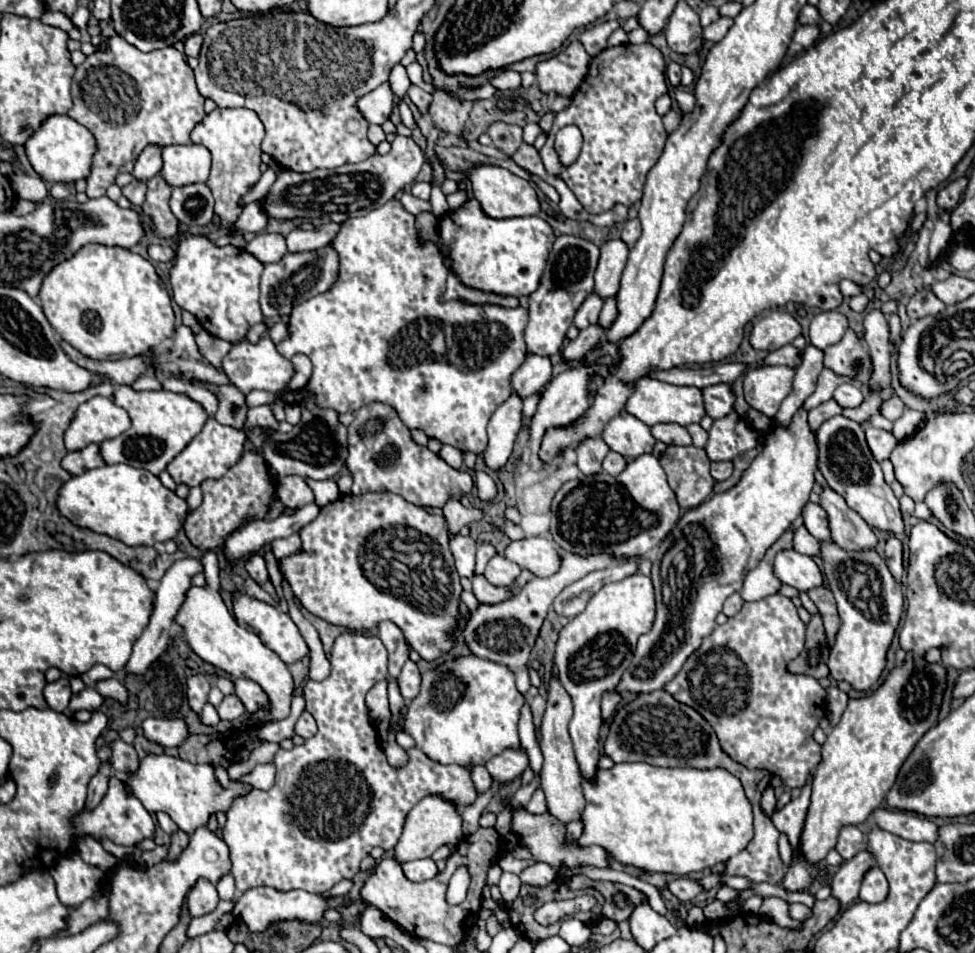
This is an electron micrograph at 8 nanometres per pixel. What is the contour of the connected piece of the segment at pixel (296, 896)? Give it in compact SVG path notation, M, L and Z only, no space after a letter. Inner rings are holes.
M254 887L234 901L236 901L236 907L232 913L240 917L250 927L250 931L258 933L258 931L264 931L270 923L276 923L282 919L300 919L306 923L322 921L322 911L326 907L338 907L340 899L322 899L320 895L308 893L308 891L274 891L274 887Z

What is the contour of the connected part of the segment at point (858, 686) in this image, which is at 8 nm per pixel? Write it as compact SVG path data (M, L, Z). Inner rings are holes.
M820 541L820 559L822 559L822 573L824 573L824 579L828 581L828 587L830 591L834 593L836 597L836 605L838 605L838 615L840 615L840 629L836 633L836 645L832 647L832 653L830 653L830 661L828 661L828 667L830 667L830 677L836 679L836 681L848 681L856 691L868 691L878 679L880 679L880 673L886 665L886 651L892 643L892 637L896 633L896 627L898 627L898 621L900 621L900 615L904 611L904 597L902 597L902 591L900 591L900 585L894 581L894 577L890 575L884 559L878 555L876 549L866 549L866 551L846 551L842 547L838 547L836 543L832 541ZM848 559L854 559L854 561L862 561L862 563L868 563L872 565L878 575L880 575L880 581L882 581L882 599L884 599L884 617L880 619L872 619L870 615L866 615L864 611L860 611L858 607L854 607L846 593L842 591L840 587L840 581L838 577L834 575L838 565L848 561Z

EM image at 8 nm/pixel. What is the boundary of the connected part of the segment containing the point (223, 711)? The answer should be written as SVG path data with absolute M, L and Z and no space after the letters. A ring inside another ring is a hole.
M226 695L218 707L220 719L226 719L226 721L236 721L244 713L246 713L246 709L242 707L242 701L236 695Z

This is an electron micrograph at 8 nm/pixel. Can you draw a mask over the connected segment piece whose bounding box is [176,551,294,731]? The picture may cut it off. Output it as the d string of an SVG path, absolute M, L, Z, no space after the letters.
M206 551L206 563L204 563L204 575L208 585L206 587L192 587L186 595L184 605L180 607L178 615L176 615L176 623L186 631L186 641L188 645L208 663L212 663L216 669L226 671L232 679L250 679L254 683L258 683L266 695L268 695L268 705L250 713L250 721L242 721L240 725L234 725L234 731L244 731L246 727L252 725L260 725L260 723L268 723L268 721L278 721L286 719L290 713L290 701L294 695L294 681L292 675L286 667L286 663L274 653L270 651L256 633L248 631L246 627L238 625L234 621L234 617L228 613L218 587L218 555L216 551Z

